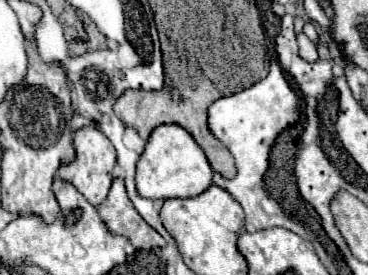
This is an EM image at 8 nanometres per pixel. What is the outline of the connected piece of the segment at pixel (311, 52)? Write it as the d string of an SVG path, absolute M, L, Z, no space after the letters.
M298 33L298 45L300 45L300 57L302 59L306 59L306 61L316 61L318 59L316 45L304 33Z

